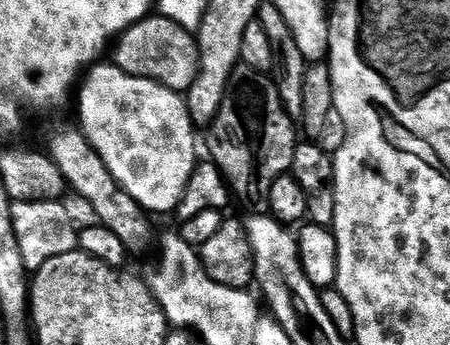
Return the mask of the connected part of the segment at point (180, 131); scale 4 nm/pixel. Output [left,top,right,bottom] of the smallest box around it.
[78,63,197,215]

